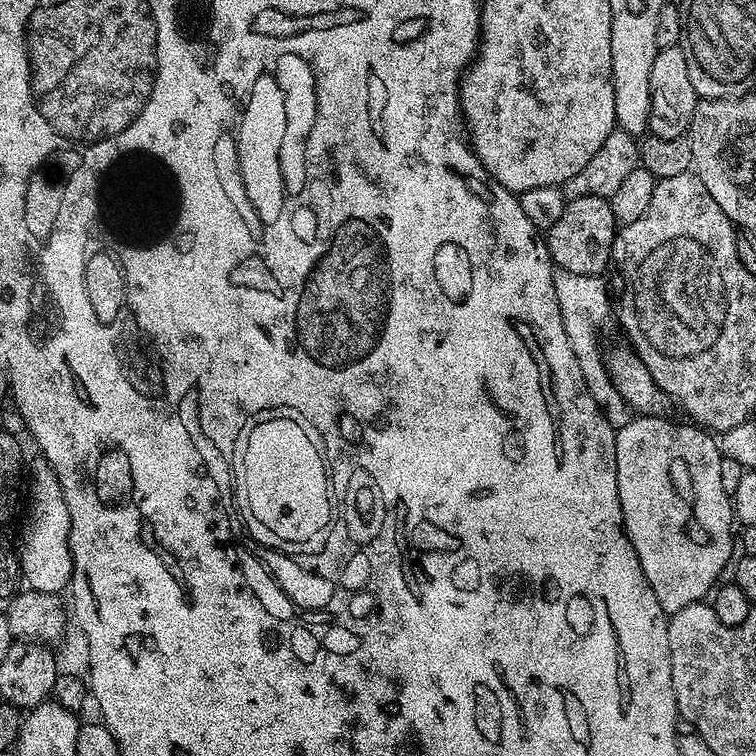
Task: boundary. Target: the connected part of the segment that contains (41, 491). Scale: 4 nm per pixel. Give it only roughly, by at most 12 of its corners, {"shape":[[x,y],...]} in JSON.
{"shape":[[47,460],[31,461],[20,574],[34,592],[72,582],[70,510]]}

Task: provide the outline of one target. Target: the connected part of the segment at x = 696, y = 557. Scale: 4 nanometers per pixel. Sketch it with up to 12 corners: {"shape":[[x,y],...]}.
{"shape":[[616,429],[624,528],[662,610],[733,559],[717,437]]}

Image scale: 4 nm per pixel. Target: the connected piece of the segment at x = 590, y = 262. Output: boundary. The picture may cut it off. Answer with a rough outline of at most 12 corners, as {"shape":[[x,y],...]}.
{"shape":[[602,196],[574,198],[547,229],[557,269],[609,271],[618,225]]}

